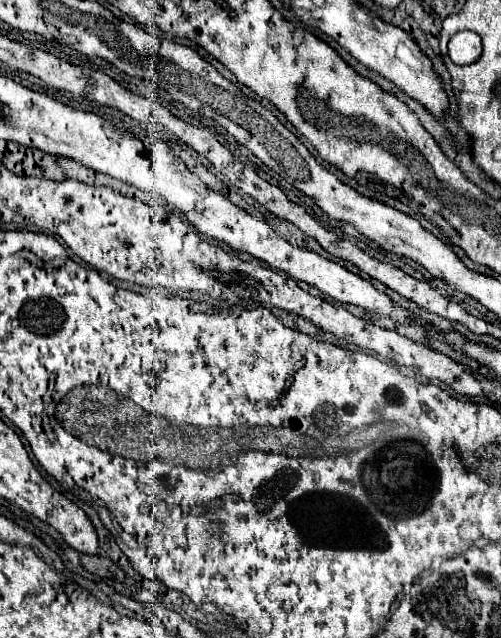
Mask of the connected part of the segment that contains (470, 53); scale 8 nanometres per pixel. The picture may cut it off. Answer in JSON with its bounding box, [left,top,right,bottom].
[449,32,481,64]

